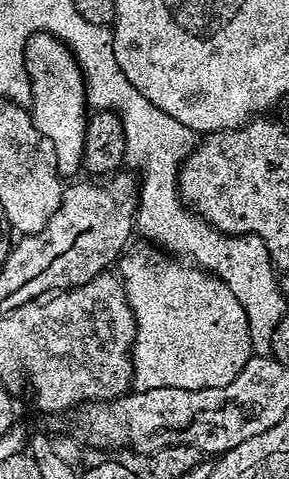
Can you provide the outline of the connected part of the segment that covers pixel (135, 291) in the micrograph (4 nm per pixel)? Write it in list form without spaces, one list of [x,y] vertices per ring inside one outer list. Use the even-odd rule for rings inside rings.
[[[152,244],[140,245],[134,245],[119,262],[119,277],[125,283],[125,295],[137,321],[133,386],[138,391],[151,388],[211,391],[226,386],[251,357],[251,329],[243,304],[235,300],[235,292],[221,278],[209,271],[178,260]]]

